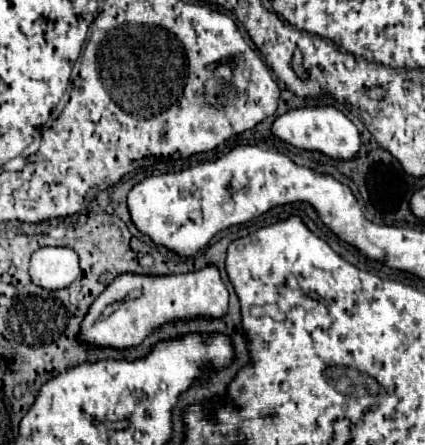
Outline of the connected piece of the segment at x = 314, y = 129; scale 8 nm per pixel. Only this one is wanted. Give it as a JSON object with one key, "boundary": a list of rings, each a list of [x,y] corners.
{"boundary":[[[317,106],[317,108],[299,108],[299,110],[291,110],[283,116],[279,116],[273,126],[271,132],[301,150],[311,150],[311,152],[321,152],[333,160],[353,160],[359,152],[361,140],[359,140],[359,132],[355,128],[355,124],[341,114],[335,106]]]}

